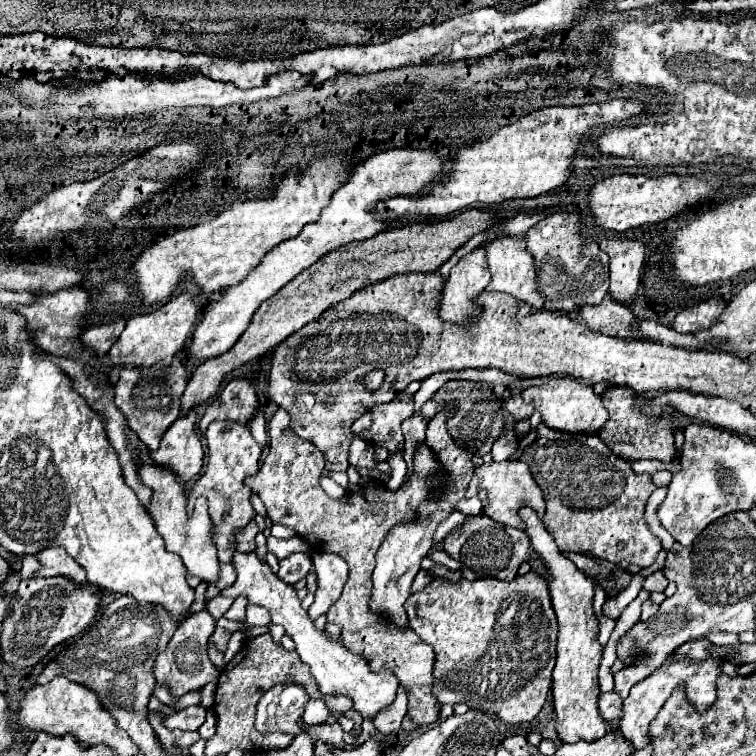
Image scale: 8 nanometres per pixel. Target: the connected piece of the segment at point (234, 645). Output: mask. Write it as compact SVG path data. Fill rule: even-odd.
M238 633L232 635L225 651L222 651L222 655L224 655L224 663L228 663L236 653L238 653L240 647L242 647L242 643L244 641L238 640Z

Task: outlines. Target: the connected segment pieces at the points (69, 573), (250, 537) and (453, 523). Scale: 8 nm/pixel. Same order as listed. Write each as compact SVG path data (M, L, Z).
M48 547L48 549L38 553L38 559L40 559L42 567L36 573L36 577L64 575L72 581L78 581L78 585L86 583L84 569L80 565L76 565L76 561L72 561L72 557L62 547Z
M250 521L244 529L240 529L240 531L236 533L236 537L238 537L238 549L240 549L240 551L254 551L254 549L256 549L256 543L254 543L256 533L258 533L256 521Z
M452 511L452 515L436 529L436 537L434 537L434 541L438 543L438 541L442 541L452 529L456 529L456 527L460 527L466 519L470 519L472 515L468 515L468 513L462 513L462 511Z

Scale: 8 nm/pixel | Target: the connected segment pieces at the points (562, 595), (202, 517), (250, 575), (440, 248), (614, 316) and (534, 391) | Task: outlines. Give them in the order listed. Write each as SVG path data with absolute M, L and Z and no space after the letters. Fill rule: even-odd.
M524 505L520 509L524 521L524 533L530 537L532 551L542 559L548 571L548 589L552 607L558 617L558 645L556 645L556 667L552 671L552 695L556 711L556 731L564 743L596 741L606 735L606 725L598 713L598 665L602 647L598 643L598 619L592 609L594 583L578 571L578 567L566 559L552 535L544 529L538 513Z
M140 463L138 465L138 477L140 481L152 489L152 499L150 505L146 507L148 515L156 521L158 533L166 541L166 549L180 555L186 573L200 577L206 583L216 583L218 573L220 573L220 563L216 559L216 543L214 543L214 525L208 515L208 503L206 497L198 497L192 515L188 515L188 497L184 487L180 487L180 481L172 469L162 467L162 465L148 465Z
M236 551L232 557L232 565L238 573L238 579L234 585L226 587L222 591L222 595L232 597L232 599L242 595L248 599L248 605L266 607L272 617L272 623L282 625L286 629L286 633L292 637L292 641L296 643L296 653L310 667L314 679L324 695L326 693L342 693L346 697L350 697L354 701L354 709L360 711L362 717L366 717L366 719L372 719L380 709L384 709L386 705L390 705L394 701L396 689L398 689L398 679L392 675L392 671L382 669L380 673L372 673L364 659L360 659L358 655L352 655L338 641L328 641L324 631L318 631L314 627L312 619L308 617L308 613L302 609L294 587L280 581L272 573L268 563L260 563L256 553L238 553Z
M468 209L456 217L448 217L442 221L410 223L404 227L388 229L388 231L378 233L372 239L366 239L362 243L350 243L346 247L340 247L328 253L324 261L318 261L312 269L304 271L300 277L296 277L284 289L280 289L274 297L264 301L254 313L250 327L242 333L242 337L236 341L236 345L230 351L218 357L212 357L196 367L182 395L182 413L186 413L192 405L206 403L210 397L214 397L218 393L218 385L222 377L228 375L232 369L274 349L288 335L296 333L306 323L318 319L324 309L340 303L356 289L368 285L368 281L382 281L384 277L392 277L398 273L436 271L472 235L486 231L494 223L496 223L496 217L490 211Z
M604 297L598 305L582 305L578 309L580 317L588 323L592 331L600 331L604 335L612 337L636 337L632 331L632 323L638 321L630 309L622 303L616 303L610 297Z
M548 375L542 379L540 385L524 389L522 399L534 401L534 407L542 413L542 421L548 427L566 433L598 433L600 425L604 425L604 421L608 419L608 411L604 409L600 395L596 395L590 385L582 383L572 375L564 375L564 377Z

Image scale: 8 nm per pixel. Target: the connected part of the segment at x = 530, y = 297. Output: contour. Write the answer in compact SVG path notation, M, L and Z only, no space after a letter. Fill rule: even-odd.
M500 237L492 243L488 243L486 245L486 261L488 261L488 269L492 273L488 291L510 293L520 301L530 303L534 309L542 309L544 299L536 287L536 267L534 267L532 253L526 249L526 237Z

